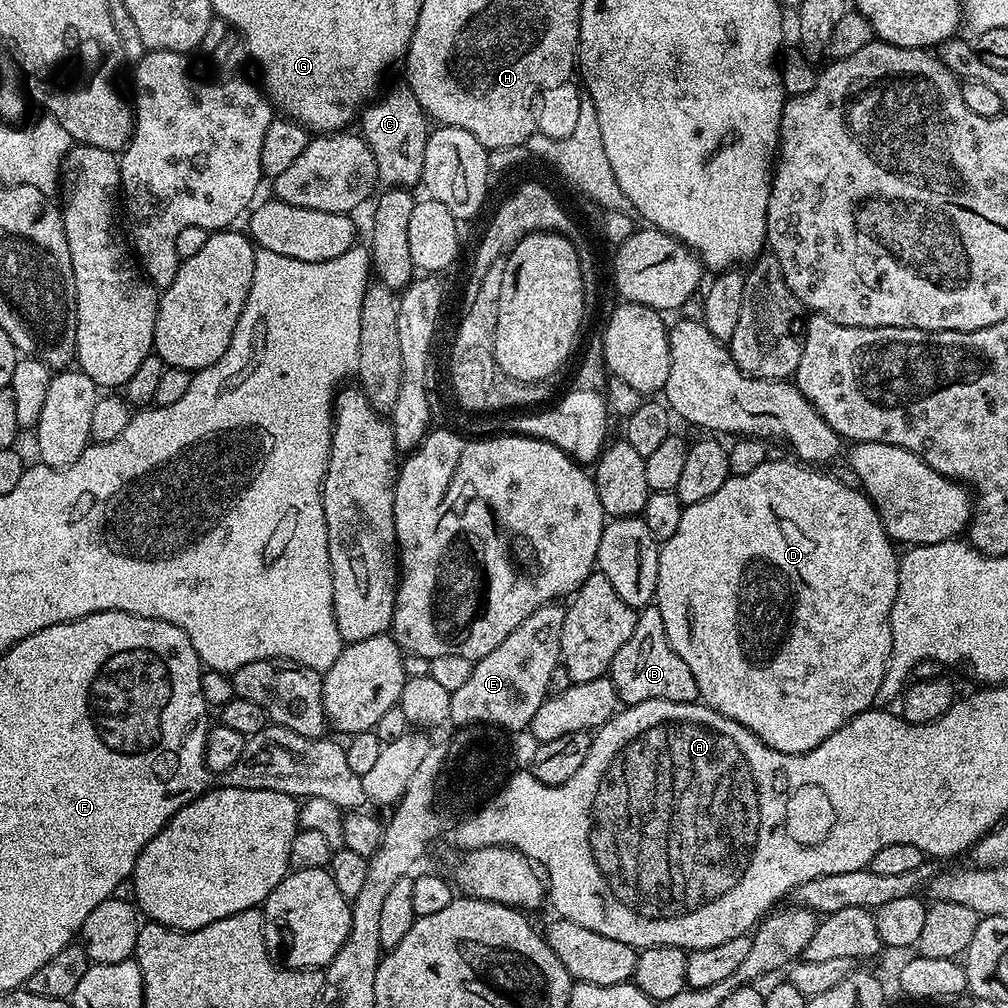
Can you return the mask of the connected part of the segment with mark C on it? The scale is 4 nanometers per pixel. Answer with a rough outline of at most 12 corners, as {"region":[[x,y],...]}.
{"region":[[401,86],[359,113],[379,183],[415,189],[429,117]]}

